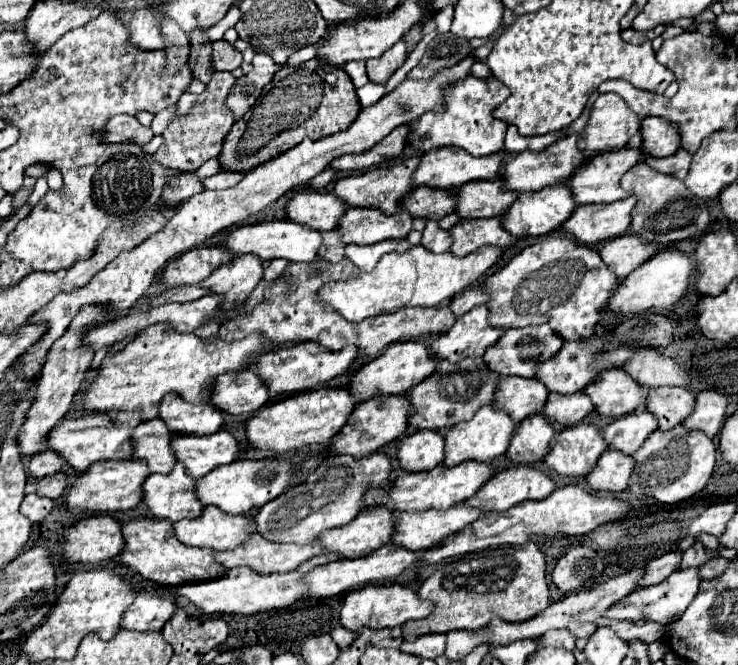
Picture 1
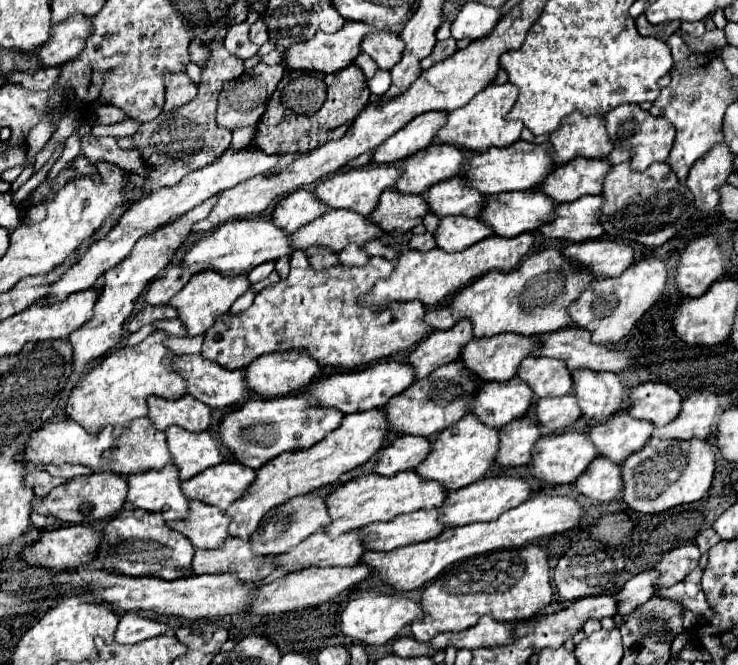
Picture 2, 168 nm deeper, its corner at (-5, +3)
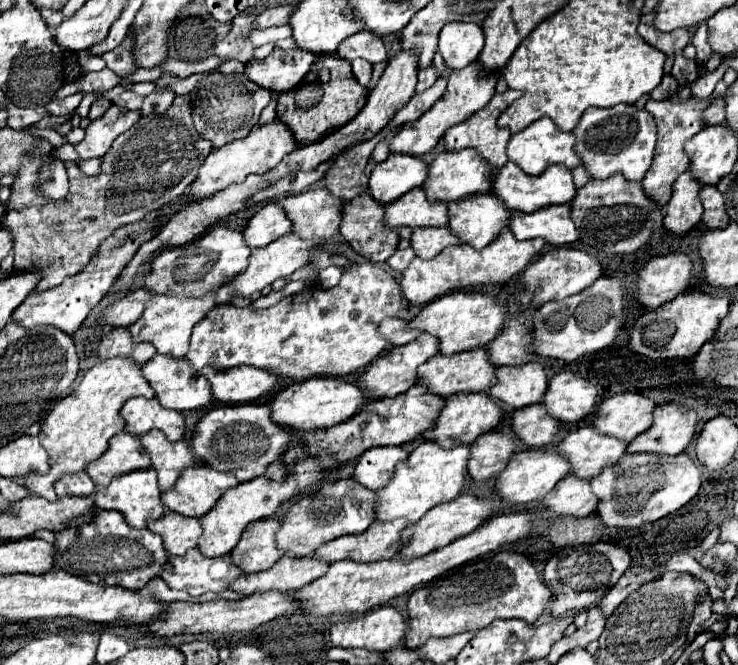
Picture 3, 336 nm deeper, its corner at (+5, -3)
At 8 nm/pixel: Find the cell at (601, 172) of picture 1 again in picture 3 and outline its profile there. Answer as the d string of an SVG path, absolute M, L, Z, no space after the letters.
M508 162L496 174L494 194L498 198L504 198L506 208L512 210L512 212L516 212L516 210L518 212L536 212L536 210L552 206L552 204L568 204L568 202L572 202L572 198L578 194L578 186L574 184L572 170L564 168L562 164L548 166L546 172L542 172L540 176L528 176L516 164Z

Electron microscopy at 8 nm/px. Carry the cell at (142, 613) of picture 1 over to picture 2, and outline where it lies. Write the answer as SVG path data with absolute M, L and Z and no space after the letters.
M128 612L122 616L116 634L114 634L114 642L118 644L136 644L160 634L166 634L168 626L150 618L142 618L134 612Z

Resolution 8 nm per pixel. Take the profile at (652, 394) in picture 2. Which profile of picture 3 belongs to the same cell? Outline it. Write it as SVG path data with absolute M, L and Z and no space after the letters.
M616 394L600 404L592 426L602 434L624 438L626 442L630 442L638 434L642 434L642 430L648 430L652 426L654 410L656 402L642 394Z

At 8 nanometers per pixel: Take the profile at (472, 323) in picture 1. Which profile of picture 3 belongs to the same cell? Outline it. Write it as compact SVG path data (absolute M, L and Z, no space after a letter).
M420 334L420 338L416 338L414 342L406 344L406 346L394 346L390 352L386 352L384 356L380 356L378 360L374 360L366 374L362 374L362 378L358 380L358 386L364 388L364 392L370 396L370 398L392 398L392 396L398 396L398 394L404 394L410 386L414 386L418 382L418 366L428 362L432 356L438 354L438 340L432 336L432 334Z

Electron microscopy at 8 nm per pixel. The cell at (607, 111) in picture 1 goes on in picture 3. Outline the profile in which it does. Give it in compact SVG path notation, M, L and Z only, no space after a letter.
M544 116L544 118L536 120L534 124L530 124L526 130L512 136L512 140L508 144L508 158L510 158L510 162L518 164L526 174L532 174L532 176L542 174L552 164L564 164L568 168L576 168L582 162L574 150L574 144L576 144L576 140L574 140L572 132L560 130L548 116Z

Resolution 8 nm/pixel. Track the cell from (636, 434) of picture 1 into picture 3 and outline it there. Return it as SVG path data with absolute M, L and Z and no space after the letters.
M584 426L558 442L556 450L570 460L572 472L578 478L594 478L604 468L614 466L626 448L628 442L604 436L592 426Z

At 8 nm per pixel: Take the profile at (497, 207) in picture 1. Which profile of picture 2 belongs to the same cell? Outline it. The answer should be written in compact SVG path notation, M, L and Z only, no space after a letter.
M454 176L440 184L434 184L426 190L426 202L432 214L438 218L444 216L478 216L484 206L484 196L464 186L464 180Z

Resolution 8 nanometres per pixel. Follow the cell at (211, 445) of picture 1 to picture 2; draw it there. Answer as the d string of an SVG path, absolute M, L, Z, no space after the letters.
M178 426L164 430L172 462L178 466L180 480L188 480L198 472L222 462L222 446L210 432L186 432Z

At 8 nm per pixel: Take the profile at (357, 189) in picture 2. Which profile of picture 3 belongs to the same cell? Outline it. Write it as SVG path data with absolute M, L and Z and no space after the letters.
M310 188L306 192L294 194L294 196L286 196L280 200L280 204L284 206L288 218L294 224L294 232L306 240L326 240L338 234L338 228L342 224L342 210L344 210L344 200L330 194L328 188Z

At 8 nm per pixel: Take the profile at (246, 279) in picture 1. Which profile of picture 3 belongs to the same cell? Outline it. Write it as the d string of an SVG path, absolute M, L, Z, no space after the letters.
M208 292L200 298L178 298L178 296L154 296L148 302L144 314L130 326L134 342L152 342L160 354L170 354L176 358L186 356L192 328L216 306L216 292Z

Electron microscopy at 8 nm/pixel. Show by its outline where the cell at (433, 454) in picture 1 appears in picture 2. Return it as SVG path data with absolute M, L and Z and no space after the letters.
M398 436L386 446L376 464L376 472L382 476L394 476L404 470L414 470L430 452L430 444L422 436Z

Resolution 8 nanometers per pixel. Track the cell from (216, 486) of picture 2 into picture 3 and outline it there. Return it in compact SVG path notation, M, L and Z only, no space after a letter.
M196 466L184 470L178 482L162 492L162 504L178 514L200 518L208 514L218 498L228 490L238 486L238 480L232 474L218 472L210 466Z

